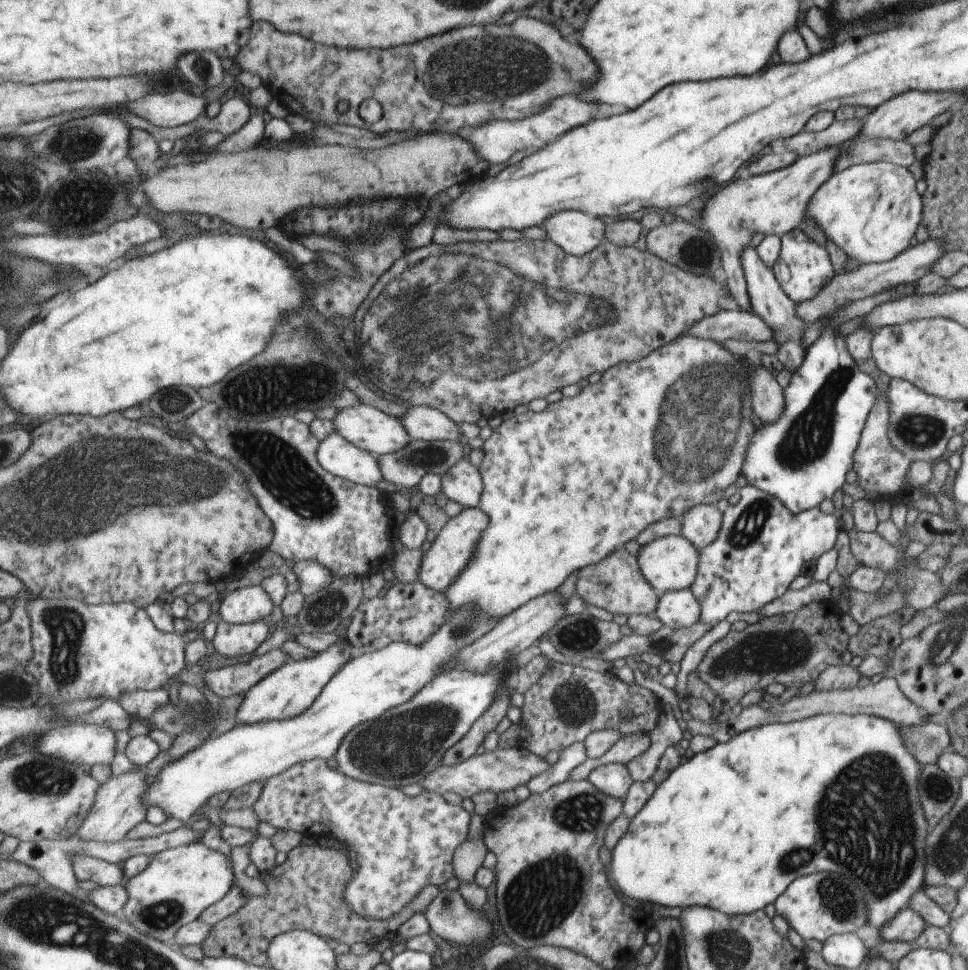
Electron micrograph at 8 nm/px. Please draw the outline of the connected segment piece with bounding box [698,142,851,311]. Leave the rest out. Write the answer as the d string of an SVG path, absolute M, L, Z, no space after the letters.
M846 142L823 151L802 156L789 166L779 170L752 175L750 178L737 179L733 184L721 186L719 192L708 196L699 210L701 227L707 229L716 240L722 258L725 284L729 295L735 300L739 310L749 311L746 284L741 266L741 251L749 244L753 234L783 236L801 222L809 198L833 172L833 162L839 150L848 150L851 142Z

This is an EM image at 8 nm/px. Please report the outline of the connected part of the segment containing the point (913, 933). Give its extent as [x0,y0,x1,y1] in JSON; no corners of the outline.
[879,906,927,942]

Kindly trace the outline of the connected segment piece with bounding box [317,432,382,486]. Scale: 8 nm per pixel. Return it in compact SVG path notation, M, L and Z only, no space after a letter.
M337 432L322 441L317 449L318 460L333 475L365 486L373 486L381 478L379 462Z

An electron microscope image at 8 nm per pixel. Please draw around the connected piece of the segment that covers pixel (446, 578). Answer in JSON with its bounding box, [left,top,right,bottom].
[419,507,489,592]

